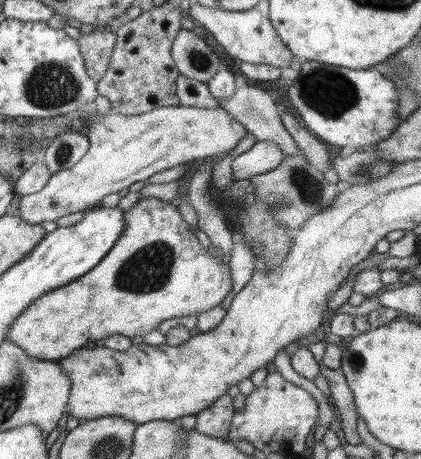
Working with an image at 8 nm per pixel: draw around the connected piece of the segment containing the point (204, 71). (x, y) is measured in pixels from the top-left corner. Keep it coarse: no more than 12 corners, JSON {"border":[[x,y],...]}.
{"border":[[185,24],[171,54],[179,74],[201,82],[224,66]]}

